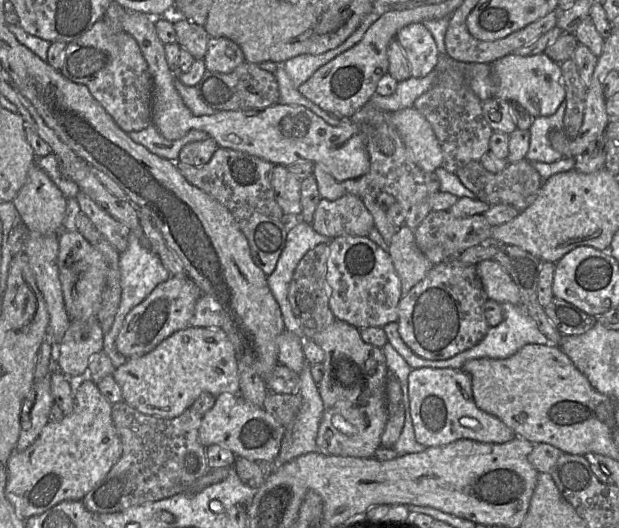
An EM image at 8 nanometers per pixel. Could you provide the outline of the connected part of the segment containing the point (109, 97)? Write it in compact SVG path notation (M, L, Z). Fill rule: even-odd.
M100 19L82 36L67 44L60 72L72 82L85 85L124 132L141 131L151 124L152 77L137 42L125 31L113 30Z

